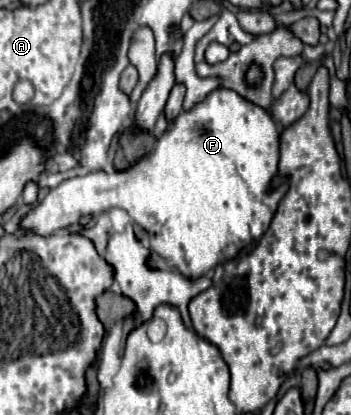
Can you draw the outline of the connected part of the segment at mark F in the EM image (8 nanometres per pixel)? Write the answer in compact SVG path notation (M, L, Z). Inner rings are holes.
M218 87L190 111L182 111L172 119L148 155L124 171L92 171L62 181L22 219L22 227L38 235L52 235L76 223L82 215L100 215L118 207L148 233L152 253L184 277L198 279L218 263L236 259L246 245L258 241L270 227L278 201L288 191L288 179L280 187L272 187L272 179L278 175L278 155L280 131L270 111L240 97L232 89Z

